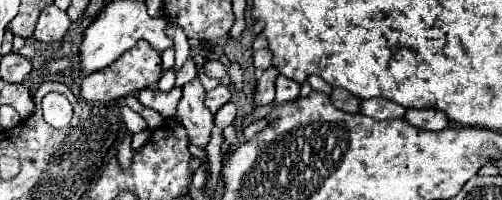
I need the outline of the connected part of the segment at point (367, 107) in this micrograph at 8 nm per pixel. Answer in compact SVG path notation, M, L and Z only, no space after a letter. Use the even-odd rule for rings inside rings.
M371 98L371 100L361 100L361 114L371 116L375 120L387 120L387 118L405 118L407 108L393 100L385 98Z

